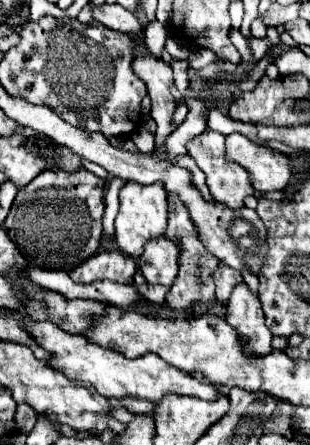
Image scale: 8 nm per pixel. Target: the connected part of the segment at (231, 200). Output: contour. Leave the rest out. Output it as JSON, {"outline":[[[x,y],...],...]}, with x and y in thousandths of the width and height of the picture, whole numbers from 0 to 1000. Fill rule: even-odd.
{"outline":[[[655,292],[629,310],[603,319],[603,346],[635,364],[635,373],[668,396],[668,422],[681,427],[681,440],[739,467],[777,467],[784,449],[816,436],[816,418],[803,413],[803,391],[771,369],[732,369],[726,364],[726,306],[694,292]]]}

